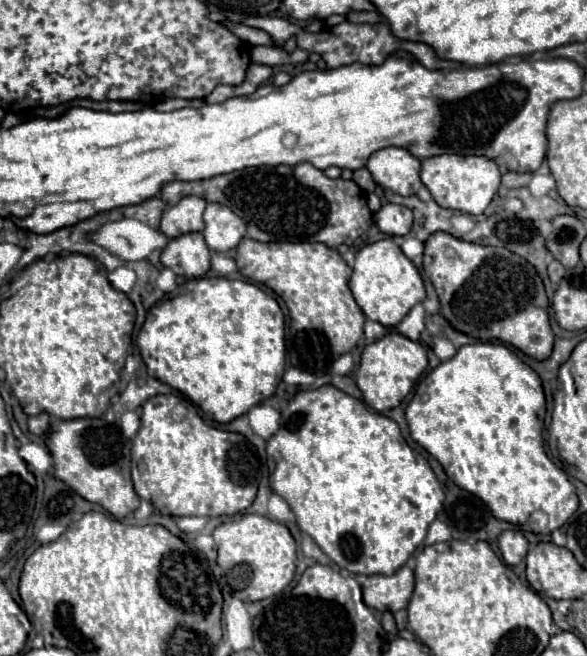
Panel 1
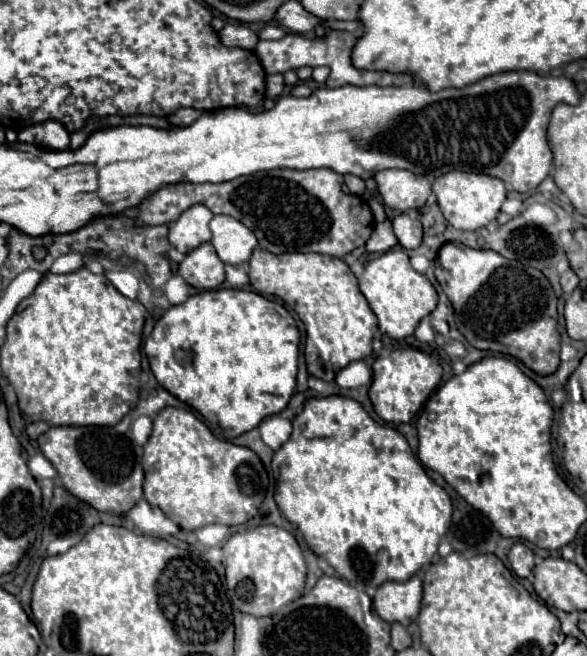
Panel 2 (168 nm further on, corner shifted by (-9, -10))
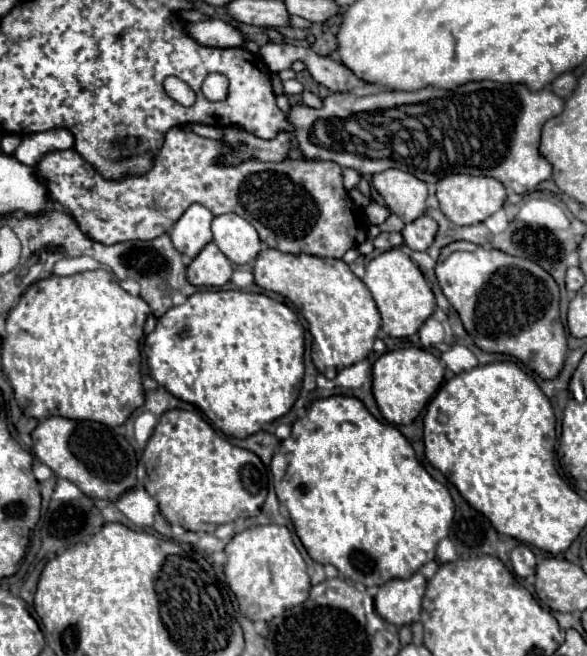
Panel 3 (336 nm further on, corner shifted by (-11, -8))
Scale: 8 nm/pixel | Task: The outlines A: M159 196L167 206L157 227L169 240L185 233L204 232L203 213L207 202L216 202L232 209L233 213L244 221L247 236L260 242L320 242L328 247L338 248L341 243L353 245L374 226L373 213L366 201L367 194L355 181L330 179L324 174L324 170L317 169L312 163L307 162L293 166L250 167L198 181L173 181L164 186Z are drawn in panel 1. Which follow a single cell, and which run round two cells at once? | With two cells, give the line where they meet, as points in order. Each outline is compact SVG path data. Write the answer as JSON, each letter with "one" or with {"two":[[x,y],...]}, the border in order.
{"A":{"two":[[206,202],[200,196],[188,194],[167,206]]}}

